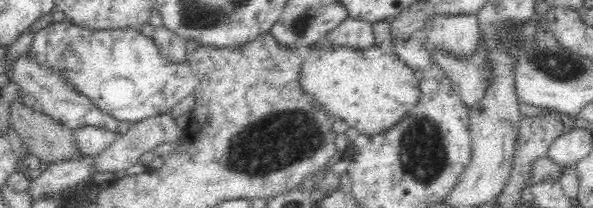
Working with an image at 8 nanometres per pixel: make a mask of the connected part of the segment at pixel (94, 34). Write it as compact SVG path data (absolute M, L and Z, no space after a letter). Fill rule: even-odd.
M64 19L56 23L53 29L47 25L42 31L36 32L28 52L42 53L48 65L59 64L63 67L65 76L118 122L138 122L156 113L170 111L184 97L193 94L199 84L199 76L192 71L192 64L188 60L178 62L170 59L158 49L153 36L143 35L136 27L90 29Z

